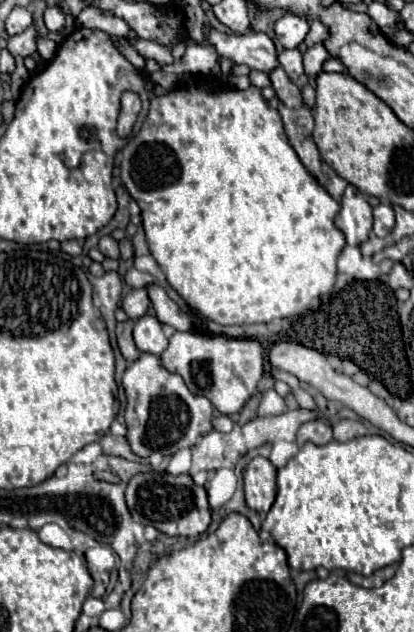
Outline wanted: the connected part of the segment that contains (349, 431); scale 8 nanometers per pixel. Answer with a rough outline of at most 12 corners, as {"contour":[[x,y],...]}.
{"contour":[[358,420],[334,424],[334,440],[348,442],[364,436],[366,426]]}

